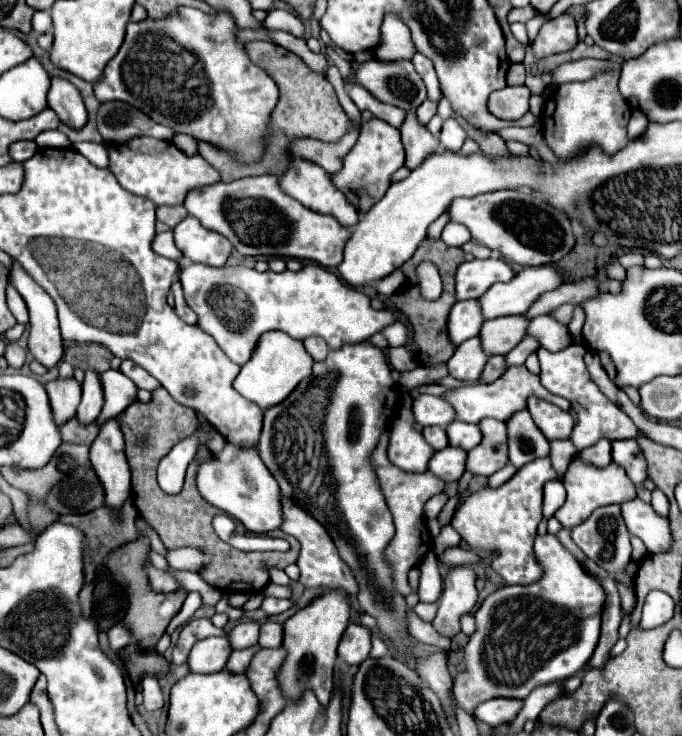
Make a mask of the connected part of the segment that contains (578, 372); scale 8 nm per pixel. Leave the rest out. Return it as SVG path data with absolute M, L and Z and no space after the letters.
M572 343L570 347L562 349L562 351L548 351L548 349L538 349L538 357L540 357L540 381L542 385L552 391L554 395L562 395L564 399L570 401L572 409L578 415L578 425L574 427L570 439L574 441L576 449L584 449L594 445L598 439L608 439L608 441L616 441L616 439L634 439L638 435L642 435L636 425L632 423L632 419L620 409L616 407L612 401L608 401L608 397L604 397L604 393L600 393L598 385L592 381L586 365L584 365L584 353L586 347L584 345L576 345Z

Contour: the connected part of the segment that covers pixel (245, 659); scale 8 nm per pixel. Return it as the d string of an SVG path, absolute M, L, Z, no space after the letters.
M252 645L252 649L240 649L240 651L232 651L226 669L232 673L244 673L254 657L254 653L260 649L260 645Z

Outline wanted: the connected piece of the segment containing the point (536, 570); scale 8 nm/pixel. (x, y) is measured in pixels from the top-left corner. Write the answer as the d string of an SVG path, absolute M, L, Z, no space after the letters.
M550 457L536 459L536 461L520 467L518 473L510 481L506 481L504 485L500 485L500 487L482 487L480 491L468 495L466 501L456 509L456 513L452 517L450 525L460 533L460 537L472 549L496 553L496 557L492 559L492 567L510 585L530 585L530 583L536 583L542 577L542 565L536 561L532 545L534 545L534 537L536 537L536 527L542 519L542 487L550 479L560 479L560 475L556 473L556 469L550 463Z

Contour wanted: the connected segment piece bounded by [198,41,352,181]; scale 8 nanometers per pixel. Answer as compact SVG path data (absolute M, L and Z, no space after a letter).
M250 41L246 45L246 51L248 51L250 59L276 81L276 85L280 89L280 99L278 99L278 105L272 113L268 147L266 147L266 155L264 155L262 161L258 161L254 165L240 165L228 153L224 153L224 151L208 145L208 143L198 143L198 151L204 155L204 159L214 169L220 171L222 181L236 181L240 177L264 175L264 173L284 175L284 171L288 169L288 163L292 159L290 145L292 145L294 139L310 137L310 139L334 143L334 141L340 141L352 129L352 121L344 113L344 109L340 107L338 97L336 97L330 81L326 77L322 77L320 73L310 71L310 67L298 55L286 51L280 45L266 43L266 41Z

